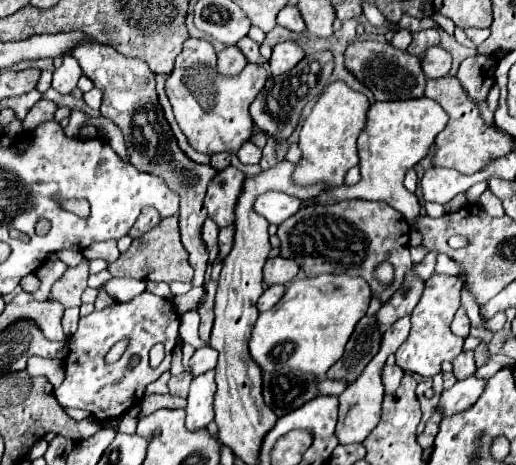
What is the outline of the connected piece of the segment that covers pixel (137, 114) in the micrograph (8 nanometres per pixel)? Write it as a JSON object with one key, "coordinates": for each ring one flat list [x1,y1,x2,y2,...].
{"coordinates":[[96,40,82,42,70,52,84,76,88,76,96,88,102,90,102,106,100,112,104,118,112,120,116,126,120,126,128,154,130,154,130,164,136,166,142,172,162,176,166,184,180,194,180,234,182,234,182,246,188,250,188,262,194,268,194,286,204,284,204,272,208,266,208,248,204,240,200,238,202,224,206,220,206,206,204,206,204,196,208,190,208,184,216,176,216,170,210,164,196,164,192,162,176,144,176,138,172,136,172,130,162,114,162,108,158,104,156,96,156,78,154,72,148,68,146,62,138,58,128,58,122,56,116,48,100,44]]}

